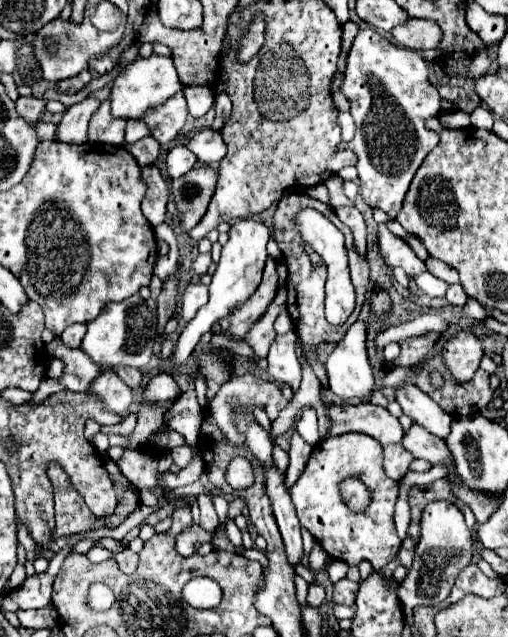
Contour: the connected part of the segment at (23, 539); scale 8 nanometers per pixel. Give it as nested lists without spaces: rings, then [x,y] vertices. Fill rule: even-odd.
[[[18,522],[18,542],[26,551],[35,550],[37,547],[36,543],[29,534],[30,532],[28,532],[28,528],[26,528],[22,522]]]

